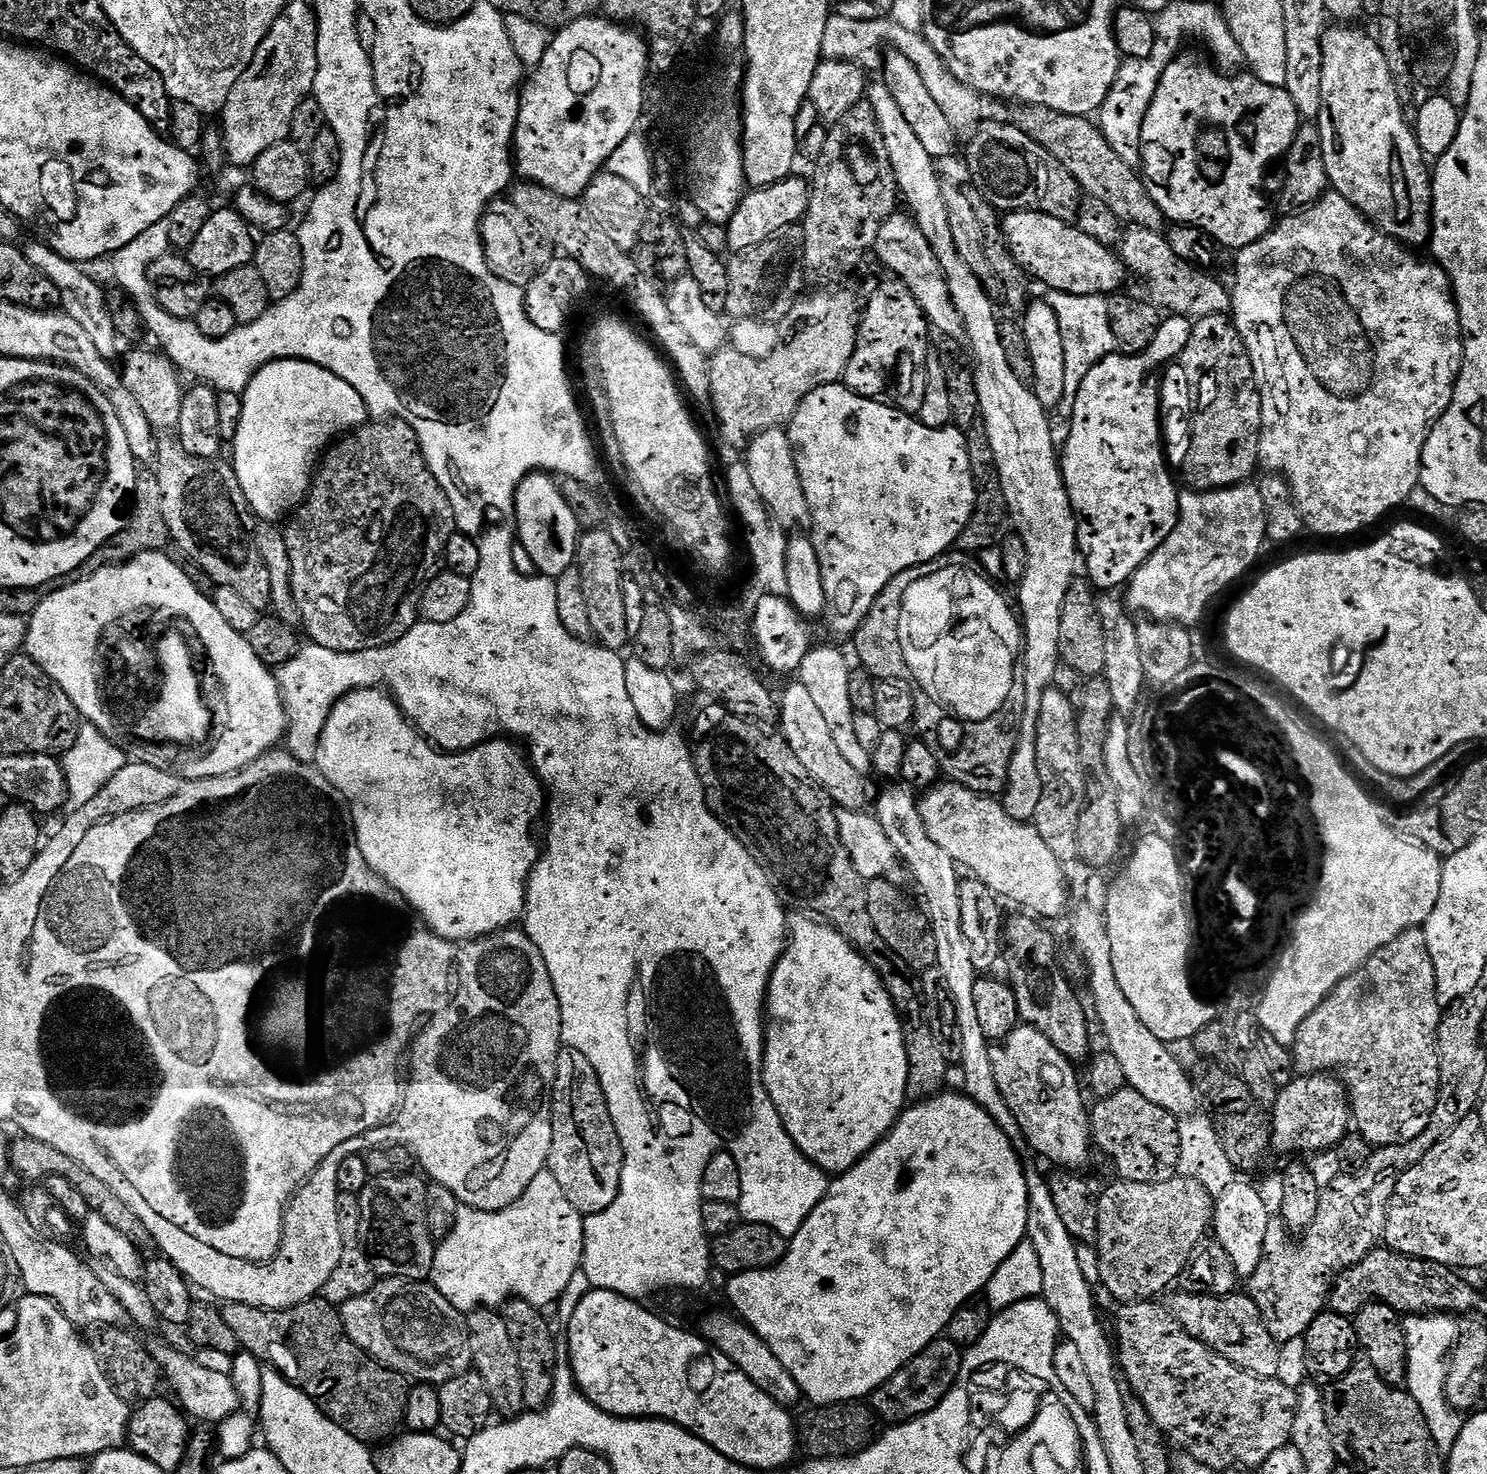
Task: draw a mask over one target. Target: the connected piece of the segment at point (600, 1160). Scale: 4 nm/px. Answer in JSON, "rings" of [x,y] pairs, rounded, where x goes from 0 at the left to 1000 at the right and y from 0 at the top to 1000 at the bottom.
{"rings":[[[377,710],[374,721],[374,733],[371,737],[371,777],[367,792],[373,796],[373,799],[375,799],[378,807],[381,807],[381,813],[383,813],[385,818],[393,825],[408,821],[408,818],[416,813],[420,793],[420,781],[414,779],[416,774],[405,734],[399,723],[397,723],[397,718],[394,718],[394,715],[389,715],[389,712],[385,711]]]}

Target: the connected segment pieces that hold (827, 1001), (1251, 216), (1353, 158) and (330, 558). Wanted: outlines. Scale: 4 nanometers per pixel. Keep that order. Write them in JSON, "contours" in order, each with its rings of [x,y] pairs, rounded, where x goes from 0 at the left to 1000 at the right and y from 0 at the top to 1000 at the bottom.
{"contours":[[[[533,620],[530,621],[530,637],[529,638],[529,642],[527,647],[525,649],[525,651],[522,653],[522,657],[519,659],[519,663],[516,667],[516,675],[515,676],[515,699],[514,701],[514,736],[533,774],[539,780],[539,783],[542,786],[547,787],[555,796],[571,795],[588,776],[592,775],[592,774],[600,767],[600,765],[601,765],[603,761],[601,754],[600,757],[600,746],[607,746],[607,748],[611,746],[611,713],[609,712],[609,707],[608,706],[608,693],[605,687],[603,686],[603,680],[599,677],[599,674],[596,672],[593,664],[589,660],[588,657],[585,655],[585,653],[583,650],[582,650],[563,630],[560,629],[559,627],[555,627],[543,620]]],[[[794,37],[784,45],[781,55],[779,56],[775,69],[773,70],[773,73],[771,76],[770,82],[768,83],[768,119],[771,124],[773,134],[776,134],[776,137],[779,137],[779,140],[786,150],[808,155],[809,157],[815,160],[821,169],[833,170],[848,163],[857,153],[855,144],[853,142],[853,136],[847,131],[847,124],[850,122],[850,116],[852,115],[853,111],[857,111],[858,108],[859,111],[866,104],[868,96],[870,96],[870,91],[874,88],[876,82],[868,64],[863,59],[854,58],[841,50],[837,50],[837,52],[834,52],[835,50],[824,50],[816,45],[814,43],[812,43],[806,43],[803,39]]],[[[894,18],[890,20],[889,26],[889,75],[888,75],[888,90],[889,91],[889,104],[892,107],[892,118],[894,126],[902,134],[908,136],[917,147],[925,152],[932,160],[941,164],[945,167],[952,167],[950,166],[960,166],[963,161],[963,120],[962,119],[962,111],[957,102],[954,99],[950,85],[944,79],[944,73],[941,71],[940,58],[935,52],[935,47],[932,45],[931,37],[927,33],[927,28],[925,24],[919,24],[915,18]]],[[[256,284],[252,286],[244,288],[242,290],[233,294],[231,297],[227,298],[219,306],[204,342],[196,348],[193,355],[194,358],[190,359],[190,362],[192,365],[192,373],[195,373],[198,408],[200,416],[203,419],[203,423],[204,421],[205,427],[204,426],[204,428],[206,431],[206,428],[207,428],[206,434],[209,436],[219,438],[219,441],[225,442],[243,442],[249,440],[256,440],[260,437],[268,436],[268,433],[270,433],[276,428],[282,421],[282,409],[286,398],[299,385],[300,368],[303,368],[303,365],[308,360],[307,349],[303,343],[303,338],[300,335],[300,332],[297,332],[295,324],[291,323],[282,305],[282,299],[272,285],[266,284]]]]}

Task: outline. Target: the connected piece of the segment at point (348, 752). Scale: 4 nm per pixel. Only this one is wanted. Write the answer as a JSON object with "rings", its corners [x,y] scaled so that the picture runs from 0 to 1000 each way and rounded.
{"rings":[[[242,467],[240,469],[235,469],[224,479],[215,499],[212,518],[216,525],[222,531],[224,538],[229,537],[234,542],[234,548],[237,550],[235,558],[246,585],[258,597],[262,598],[265,604],[268,604],[274,610],[274,614],[280,617],[286,627],[298,638],[321,638],[322,635],[328,636],[331,632],[338,632],[338,630],[344,630],[352,622],[352,611],[355,610],[355,596],[359,590],[360,583],[364,580],[361,571],[360,573],[358,571],[358,558],[360,558],[360,553],[362,551],[364,553],[364,551],[364,533],[358,523],[353,508],[349,504],[342,501],[334,501],[320,507],[315,507],[313,510],[302,512],[294,509],[283,499],[280,492],[272,485],[272,482],[266,478],[266,474],[260,469]]]}

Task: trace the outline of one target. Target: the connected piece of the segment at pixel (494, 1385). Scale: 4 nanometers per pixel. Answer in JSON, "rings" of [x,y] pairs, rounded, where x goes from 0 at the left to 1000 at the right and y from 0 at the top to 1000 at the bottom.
{"rings":[[[321,887],[313,894],[316,905],[318,929],[322,932],[330,944],[330,948],[334,959],[340,963],[346,963],[353,957],[351,946],[351,932],[348,915],[343,910],[338,892],[333,888]]]}

